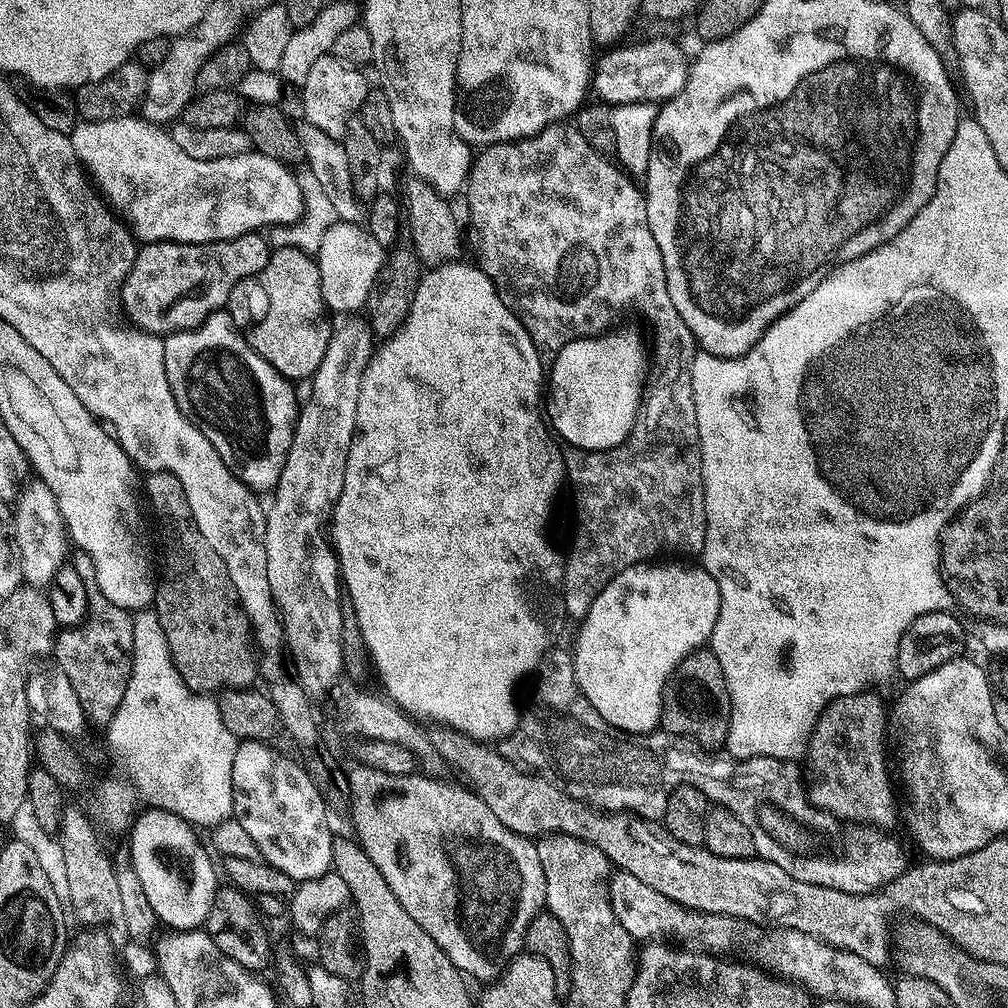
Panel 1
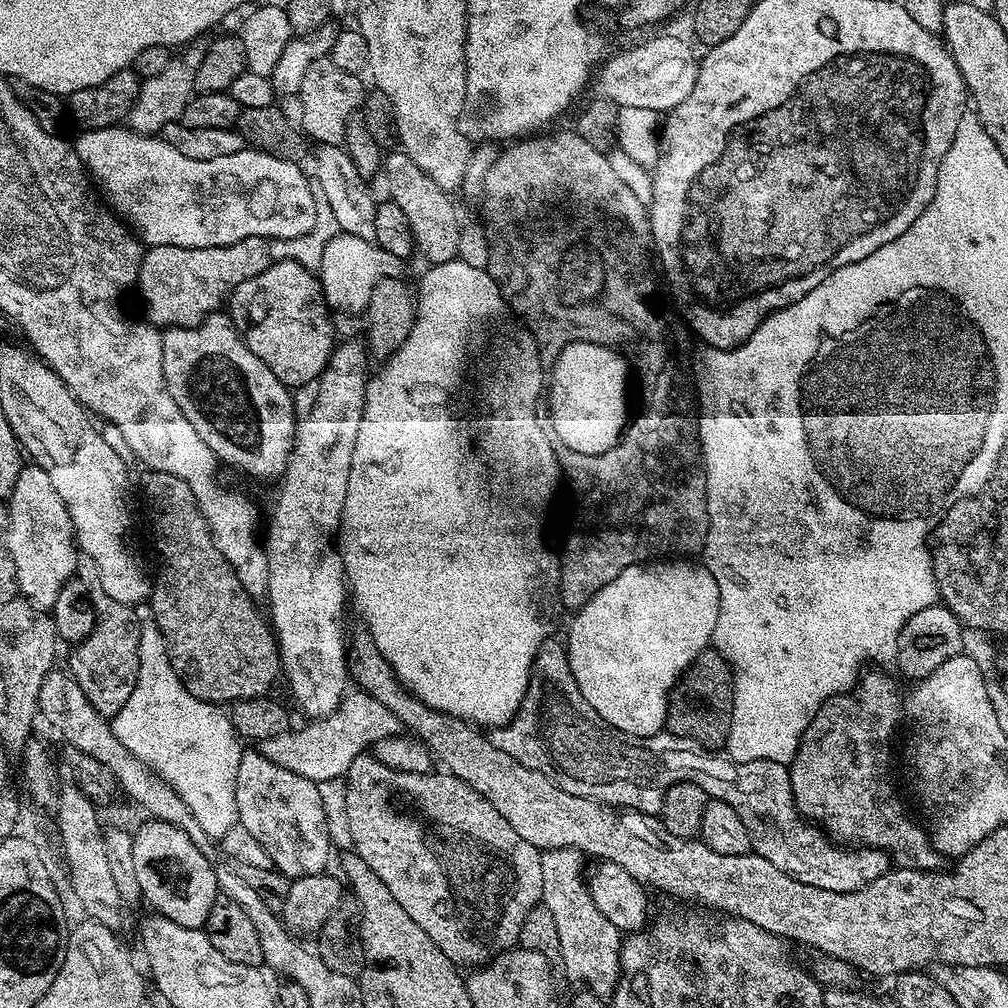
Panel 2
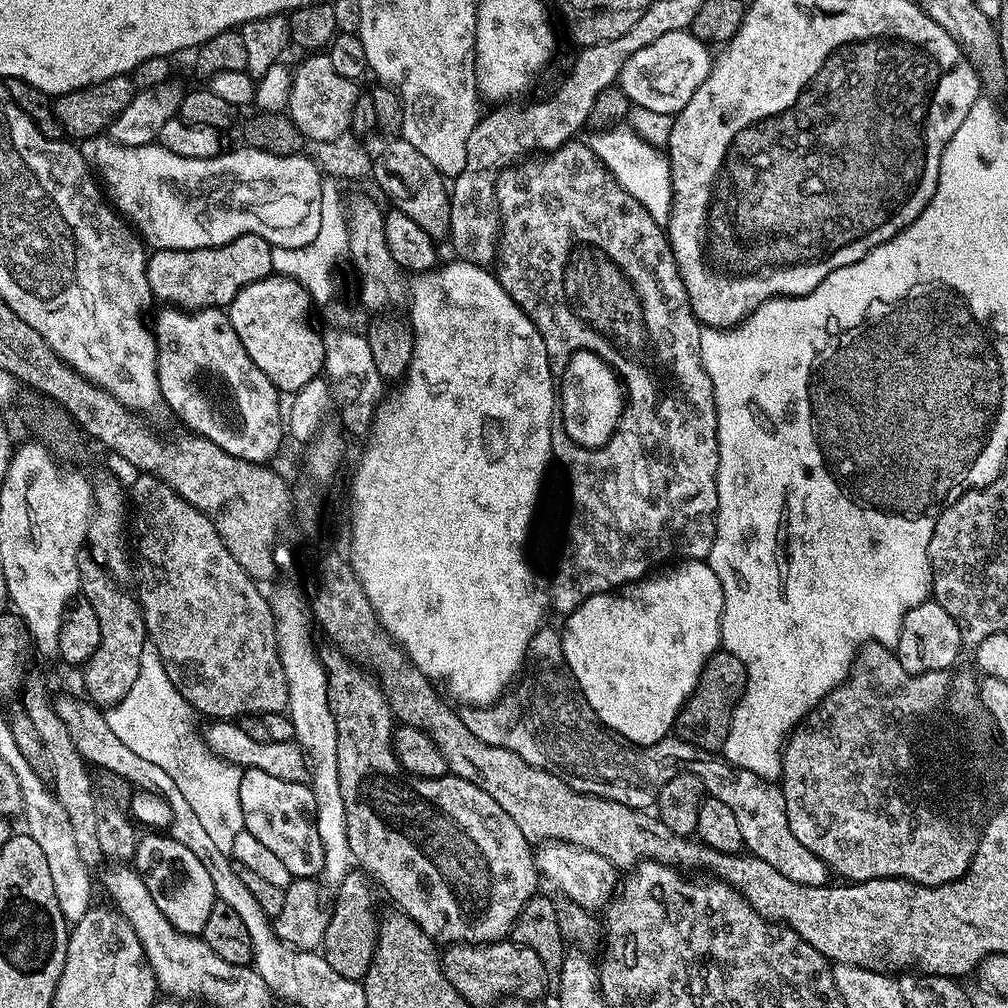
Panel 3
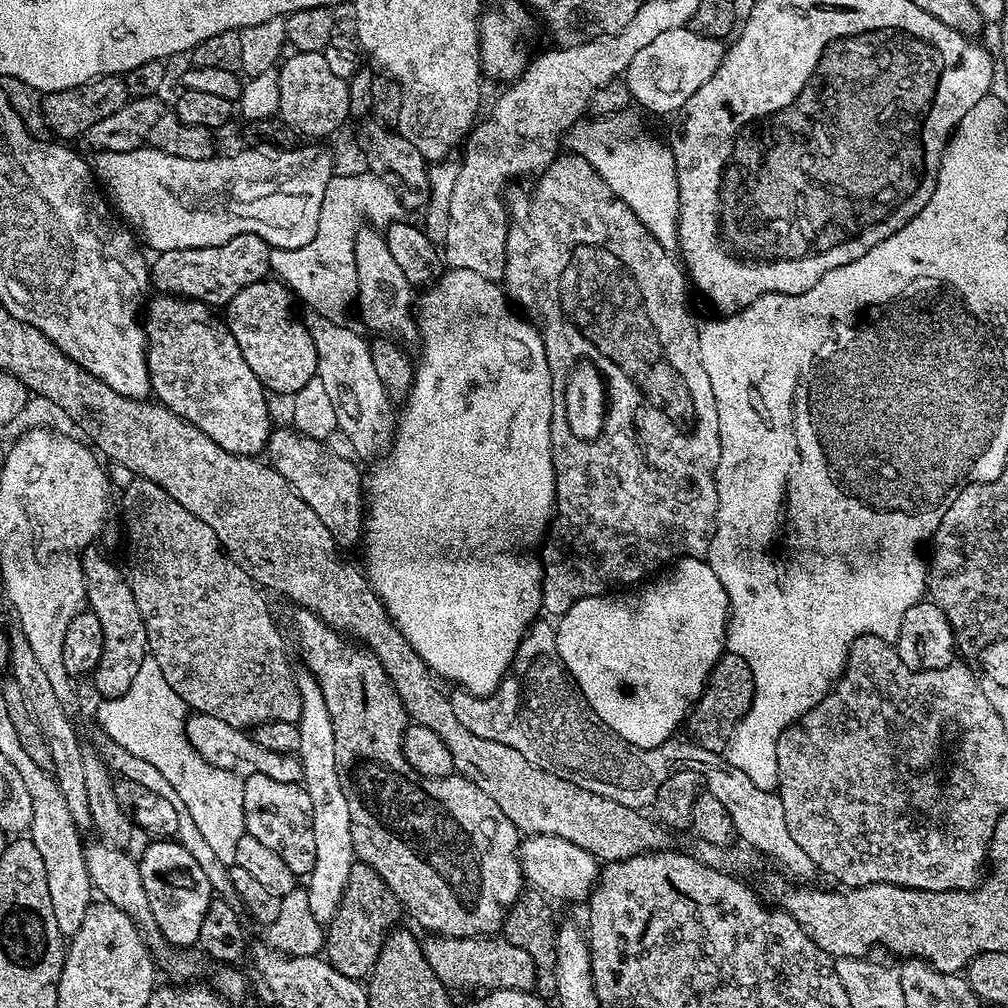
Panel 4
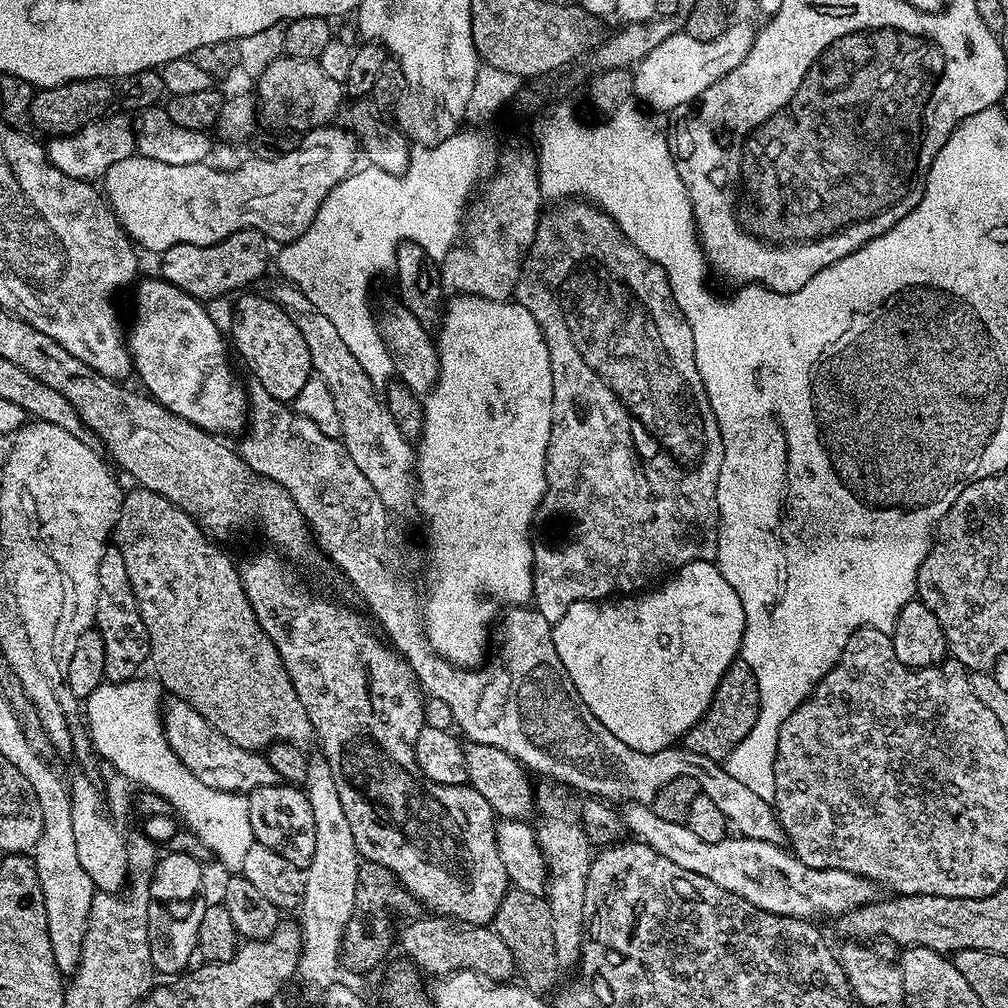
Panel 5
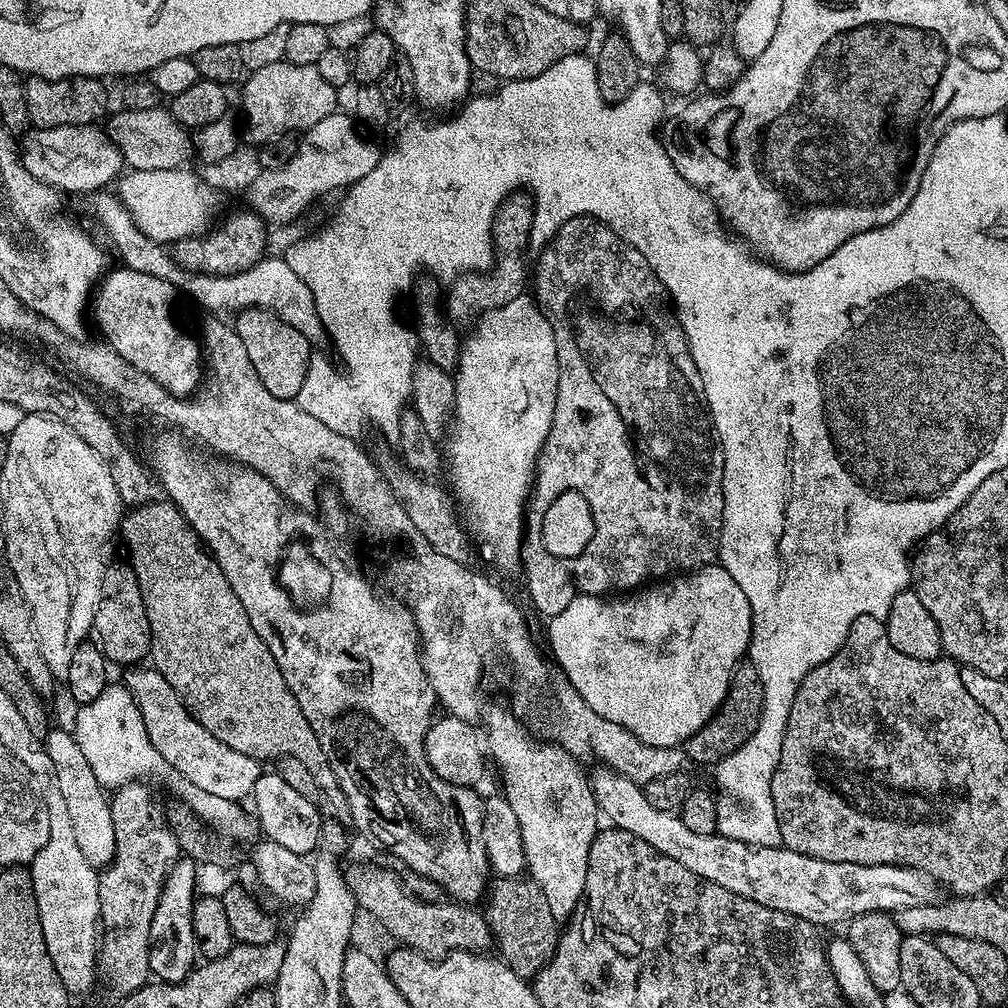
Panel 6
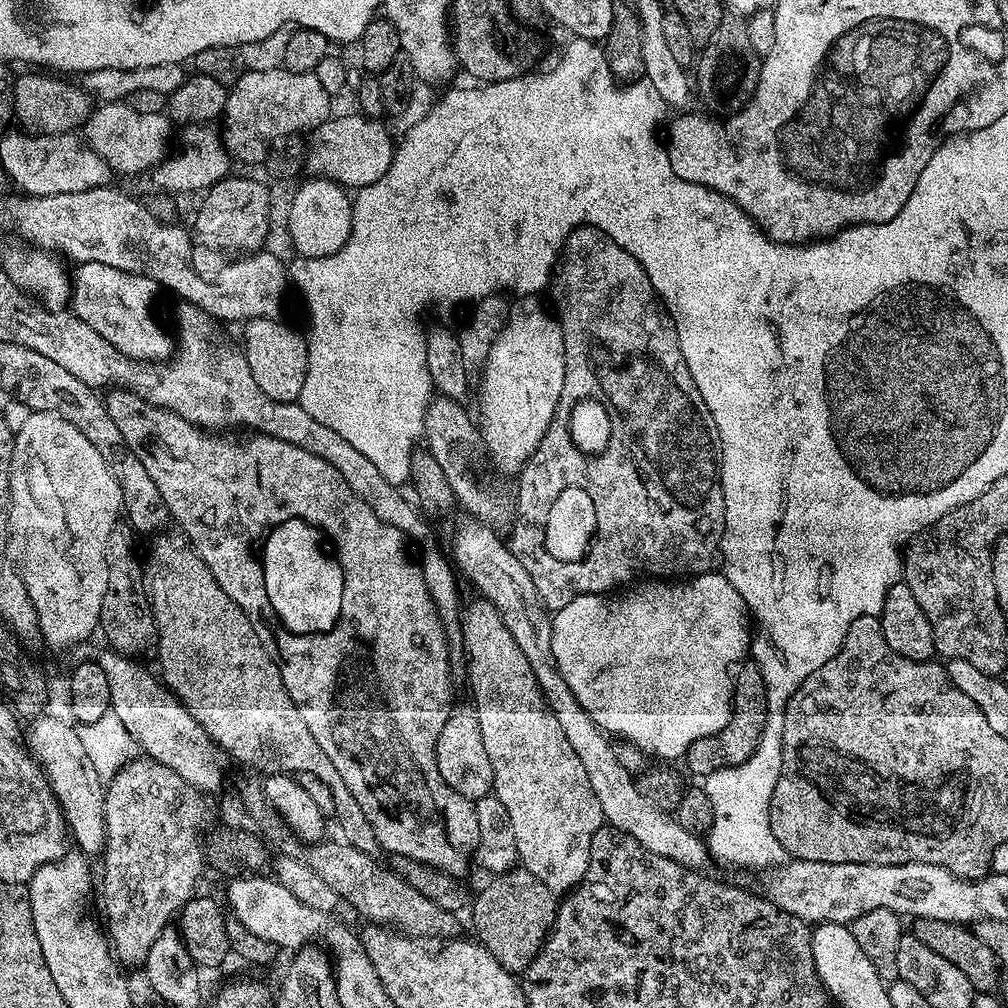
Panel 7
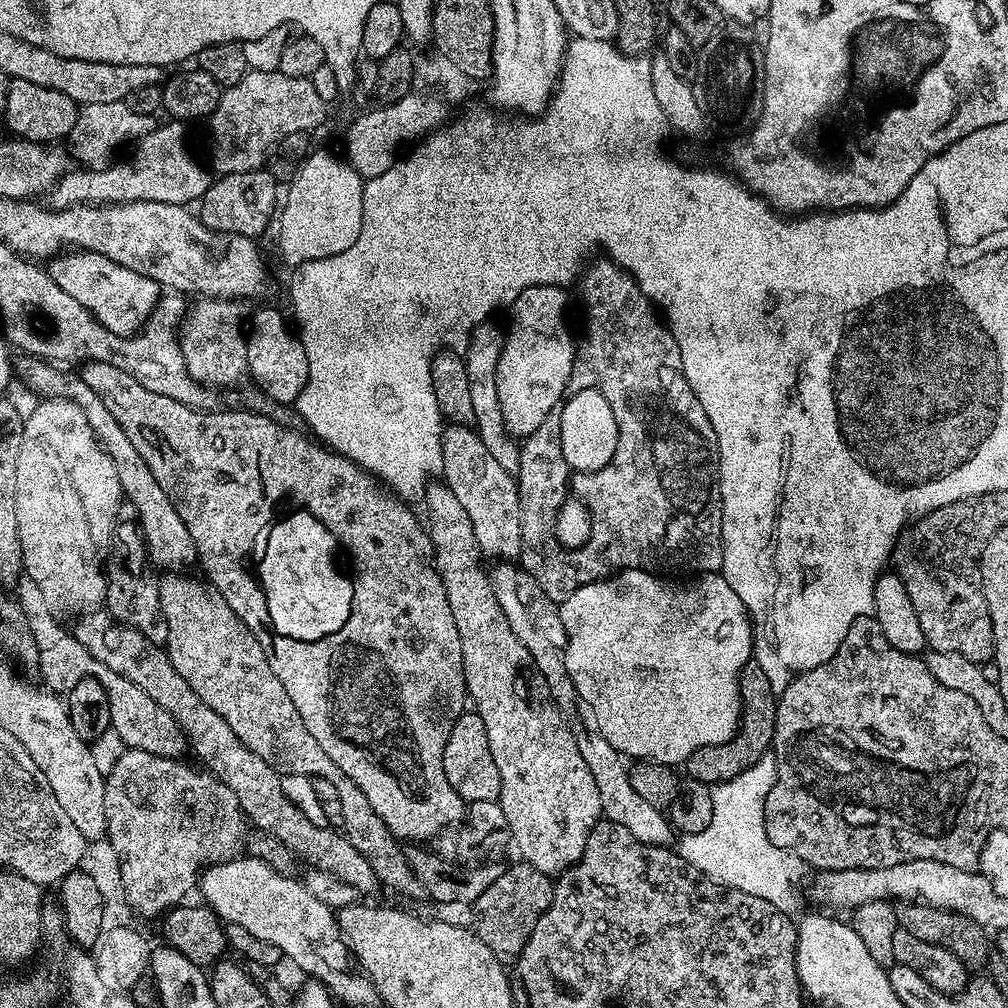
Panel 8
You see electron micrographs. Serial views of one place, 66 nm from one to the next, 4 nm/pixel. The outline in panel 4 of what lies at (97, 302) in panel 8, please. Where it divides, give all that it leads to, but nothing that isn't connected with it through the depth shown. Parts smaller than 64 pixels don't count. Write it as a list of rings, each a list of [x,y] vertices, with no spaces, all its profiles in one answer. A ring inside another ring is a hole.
[[[156,294],[147,301],[143,325],[148,337],[150,392],[171,412],[176,412],[182,419],[198,426],[198,430],[214,438],[222,450],[230,450],[239,456],[256,456],[265,451],[273,427],[268,417],[269,397],[264,383],[256,377],[254,370],[250,370],[246,358],[242,358],[242,350],[238,350],[238,342],[234,342],[234,334],[230,334],[227,323],[223,319],[215,320],[208,312],[211,311],[205,305],[179,296]]]

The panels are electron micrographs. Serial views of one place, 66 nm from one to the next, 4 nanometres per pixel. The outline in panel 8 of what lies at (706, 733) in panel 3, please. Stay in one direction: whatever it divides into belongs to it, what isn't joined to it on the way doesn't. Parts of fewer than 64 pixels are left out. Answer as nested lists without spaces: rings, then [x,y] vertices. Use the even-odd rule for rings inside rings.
[[[750,662],[740,672],[740,727],[736,735],[731,736],[724,744],[715,744],[709,748],[699,748],[690,754],[682,768],[693,780],[709,786],[721,784],[727,780],[738,778],[742,770],[750,770],[754,762],[758,762],[771,749],[774,730],[776,729],[777,689],[770,686],[762,666]]]

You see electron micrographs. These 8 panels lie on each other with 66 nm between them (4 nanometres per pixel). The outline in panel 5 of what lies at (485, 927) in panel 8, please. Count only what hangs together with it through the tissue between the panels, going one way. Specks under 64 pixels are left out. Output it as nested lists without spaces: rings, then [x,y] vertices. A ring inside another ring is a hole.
[[[509,887],[496,911],[494,930],[498,938],[502,938],[506,946],[510,946],[510,954],[514,954],[516,959],[516,972],[521,976],[519,979],[523,987],[535,996],[547,997],[547,992],[551,993],[557,987],[556,971],[561,971],[562,968],[554,950],[554,930],[550,926],[550,906],[547,899],[541,894],[530,894],[521,888]]]

